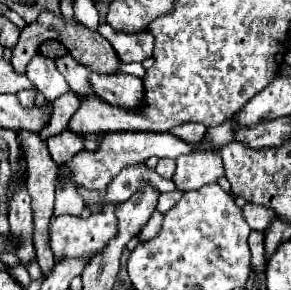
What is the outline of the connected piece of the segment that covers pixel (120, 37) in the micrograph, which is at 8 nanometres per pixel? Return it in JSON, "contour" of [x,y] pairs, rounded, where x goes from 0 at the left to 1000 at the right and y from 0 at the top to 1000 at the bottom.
{"contour":[[[344,83],[337,110],[385,152],[412,214],[495,214],[502,200],[522,200],[529,124],[509,103],[474,117],[433,117],[399,110],[378,83]]]}

